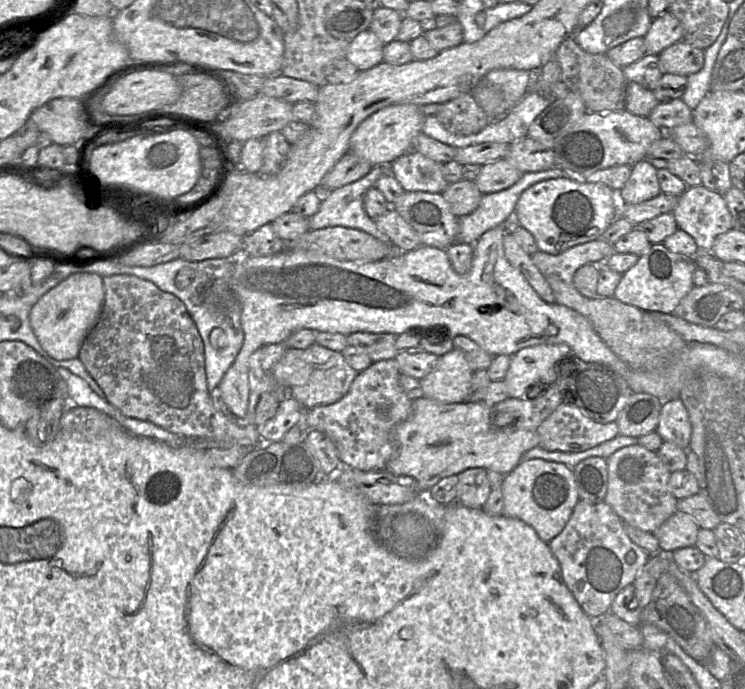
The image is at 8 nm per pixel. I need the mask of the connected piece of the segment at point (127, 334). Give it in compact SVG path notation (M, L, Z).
M127 274L102 278L105 300L98 322L87 335L78 358L106 396L106 400L128 417L149 421L169 432L187 437L211 438L252 448L264 442L258 425L234 423L214 405L207 389L204 344L184 303L160 290L151 281Z

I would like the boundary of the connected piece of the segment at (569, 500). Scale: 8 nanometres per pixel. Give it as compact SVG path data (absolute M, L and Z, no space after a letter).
M543 459L521 461L504 477L501 490L504 498L502 515L522 520L547 544L562 532L580 500L573 469Z

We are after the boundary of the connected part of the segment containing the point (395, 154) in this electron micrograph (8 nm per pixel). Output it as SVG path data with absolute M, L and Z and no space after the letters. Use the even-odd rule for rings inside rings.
M394 104L368 116L353 132L349 152L372 166L389 166L391 162L411 149L412 141L422 131L424 115L415 104Z

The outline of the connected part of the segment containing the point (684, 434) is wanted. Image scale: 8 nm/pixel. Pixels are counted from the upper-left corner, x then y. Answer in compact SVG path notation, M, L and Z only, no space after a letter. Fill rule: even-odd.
M680 398L663 400L656 432L663 441L688 449L691 423L687 409Z

